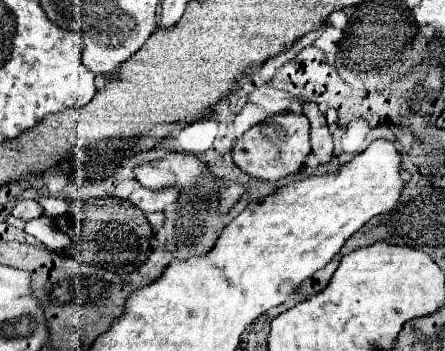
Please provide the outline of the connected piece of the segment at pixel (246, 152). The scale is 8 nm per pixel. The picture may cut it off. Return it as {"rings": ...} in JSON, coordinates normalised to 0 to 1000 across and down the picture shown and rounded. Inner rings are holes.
{"rings":[[[622,325],[596,348],[555,370],[524,416],[524,462],[560,501],[582,513],[631,513],[645,496],[663,496],[681,479],[694,439],[694,342],[681,325]],[[667,370],[690,376],[676,399],[663,387]]]}

